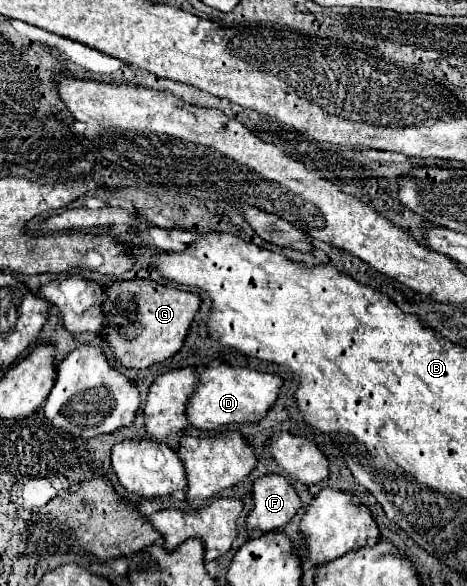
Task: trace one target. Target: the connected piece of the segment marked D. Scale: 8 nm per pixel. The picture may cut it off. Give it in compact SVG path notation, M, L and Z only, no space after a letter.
M222 364L218 368L206 368L200 374L198 388L188 402L188 422L200 430L214 430L226 424L250 424L266 416L274 406L282 388L282 378L250 368L232 368Z

